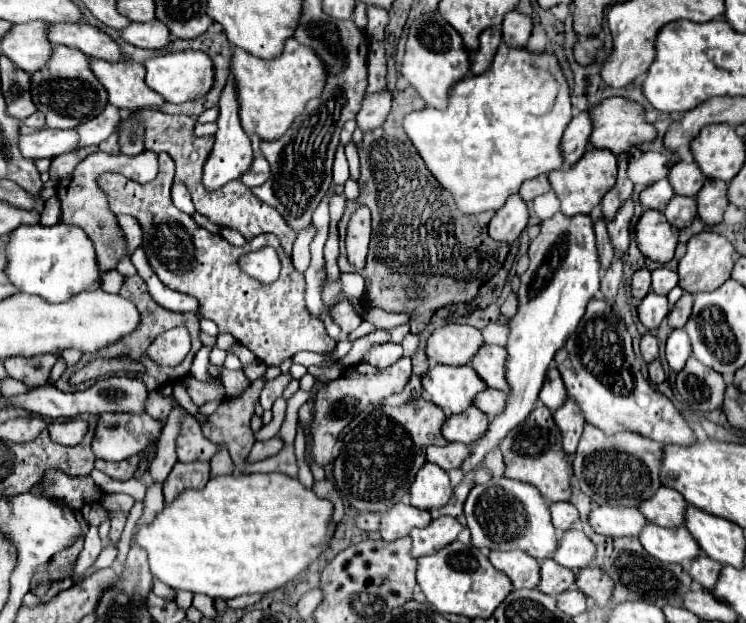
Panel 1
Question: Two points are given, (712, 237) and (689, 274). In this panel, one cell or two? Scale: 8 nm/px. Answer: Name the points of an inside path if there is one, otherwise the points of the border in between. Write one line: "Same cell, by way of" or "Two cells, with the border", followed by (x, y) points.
Same cell, by way of (705, 257)

